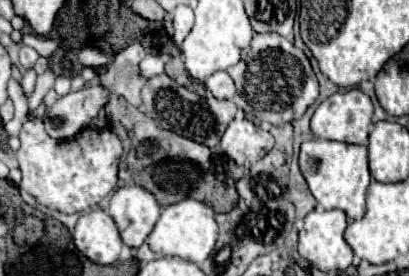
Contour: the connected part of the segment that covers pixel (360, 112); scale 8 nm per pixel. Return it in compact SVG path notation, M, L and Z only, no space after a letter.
M349 89L349 91L343 91L343 93L331 95L329 99L325 99L315 109L315 113L311 117L311 133L315 137L319 137L319 139L367 145L371 119L373 119L373 103L371 103L371 99L365 93L361 93L359 89Z

